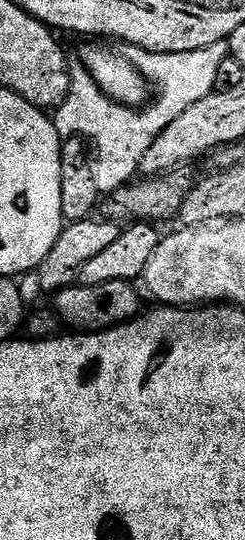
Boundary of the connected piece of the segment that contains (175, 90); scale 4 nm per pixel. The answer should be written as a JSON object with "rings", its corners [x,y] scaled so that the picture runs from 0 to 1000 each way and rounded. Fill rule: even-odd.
{"rings":[[[543,87],[518,89],[510,93],[506,104],[522,107],[539,119],[555,122],[580,133],[584,143],[596,144],[600,152],[620,159],[645,174],[624,174],[620,185],[576,196],[576,198],[535,198],[522,194],[494,194],[461,187],[441,176],[424,176],[424,169],[408,169],[408,161],[376,146],[367,133],[331,120],[331,117],[302,117],[286,120],[286,167],[278,176],[261,183],[261,191],[241,194],[229,207],[216,211],[212,222],[229,243],[249,254],[327,254],[347,257],[376,270],[380,281],[392,285],[384,291],[384,322],[392,324],[392,346],[400,348],[404,359],[429,361],[473,354],[498,343],[527,343],[535,335],[551,333],[567,326],[571,315],[580,311],[580,296],[588,287],[604,281],[604,272],[620,272],[620,265],[637,265],[637,257],[669,243],[669,235],[686,235],[686,228],[718,228],[718,220],[735,220],[735,213],[751,213],[751,206],[767,206],[767,198],[784,198],[784,191],[816,191],[816,183],[845,180],[853,172],[878,170],[882,159],[873,157],[890,150],[890,133],[906,128],[906,106],[890,100],[894,93],[886,89],[865,91],[820,91],[816,94],[751,94],[747,98],[608,98],[584,91],[551,91]]]}

